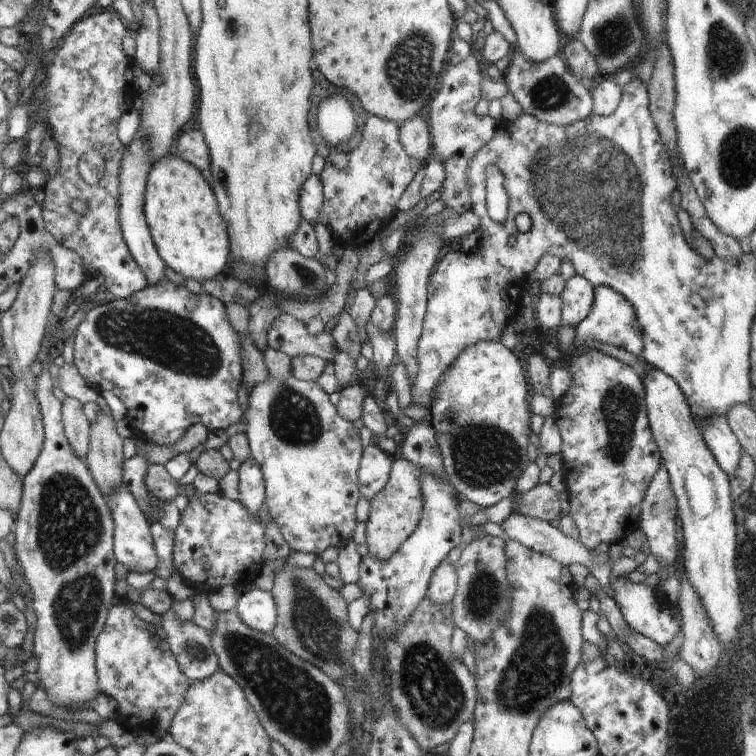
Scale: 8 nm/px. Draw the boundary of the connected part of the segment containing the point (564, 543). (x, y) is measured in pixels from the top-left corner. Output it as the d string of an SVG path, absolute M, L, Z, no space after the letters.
M512 513L508 518L501 522L502 530L504 531L504 540L513 540L538 551L539 553L551 556L558 562L561 562L567 567L571 564L582 564L586 568L595 566L598 562L609 562L609 554L599 551L590 552L580 540L576 540L572 537L567 537L560 532L560 529L556 526L556 522L549 523L528 515L521 515L520 513Z

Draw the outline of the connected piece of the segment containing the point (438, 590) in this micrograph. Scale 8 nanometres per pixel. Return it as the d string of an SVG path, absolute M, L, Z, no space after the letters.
M444 559L430 577L427 596L434 604L450 603L456 594L458 573L455 566Z

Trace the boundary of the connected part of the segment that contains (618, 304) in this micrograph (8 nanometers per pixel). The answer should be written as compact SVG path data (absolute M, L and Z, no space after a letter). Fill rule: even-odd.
M609 286L594 287L594 300L590 314L577 324L576 338L573 346L585 348L586 340L598 340L604 344L612 344L618 348L624 348L640 358L643 349L641 326L638 322L633 306L618 291Z

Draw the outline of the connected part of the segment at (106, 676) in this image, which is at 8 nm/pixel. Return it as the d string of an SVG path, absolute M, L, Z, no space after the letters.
M129 601L108 609L104 626L95 640L95 667L99 692L119 707L124 718L154 722L159 738L169 739L172 717L182 704L191 680L182 674L168 642L151 634L148 623L132 611Z

